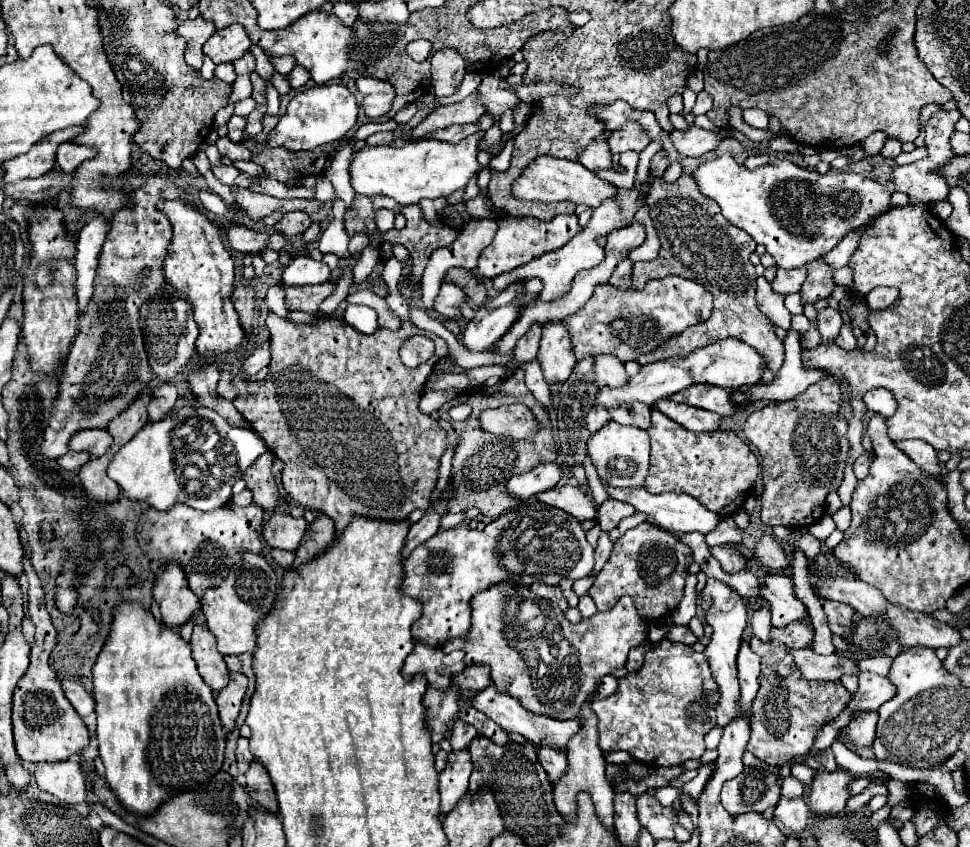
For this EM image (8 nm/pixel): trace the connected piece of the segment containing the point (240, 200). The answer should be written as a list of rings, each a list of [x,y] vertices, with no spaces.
[[[239,189],[239,193],[235,195],[235,201],[241,209],[247,211],[247,215],[251,219],[263,219],[265,215],[275,213],[275,211],[281,211],[281,213],[305,211],[311,215],[325,207],[325,203],[317,201],[317,199],[277,199],[277,197],[269,197],[269,195],[251,193],[249,189]]]

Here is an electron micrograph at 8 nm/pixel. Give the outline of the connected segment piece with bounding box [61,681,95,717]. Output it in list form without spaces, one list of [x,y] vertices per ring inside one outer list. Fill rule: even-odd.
[[[61,681],[63,685],[63,691],[65,691],[65,697],[71,701],[71,705],[75,707],[75,711],[81,715],[81,717],[87,717],[95,711],[95,701],[91,697],[89,691],[85,691],[83,685],[75,683],[75,681]]]

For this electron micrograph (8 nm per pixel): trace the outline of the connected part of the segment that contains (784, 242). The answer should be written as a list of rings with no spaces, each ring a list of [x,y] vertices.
[[[729,153],[705,161],[695,169],[695,181],[701,189],[701,193],[709,199],[713,199],[719,207],[725,219],[729,219],[733,225],[749,233],[757,243],[763,243],[767,247],[767,253],[773,255],[777,261],[777,267],[783,269],[795,269],[803,267],[809,261],[815,261],[829,253],[843,237],[849,233],[849,229],[863,227],[881,213],[889,209],[889,191],[863,175],[855,173],[825,173],[819,175],[817,171],[809,171],[803,167],[793,165],[791,161],[779,161],[775,165],[765,165],[761,169],[749,171],[743,165],[737,165]]]

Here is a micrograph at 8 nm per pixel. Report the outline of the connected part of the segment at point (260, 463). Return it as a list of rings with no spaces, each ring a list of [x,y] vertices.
[[[263,453],[243,473],[247,489],[253,493],[253,501],[267,513],[275,513],[275,507],[279,503],[279,487],[269,471],[271,463],[273,463],[273,453]]]

